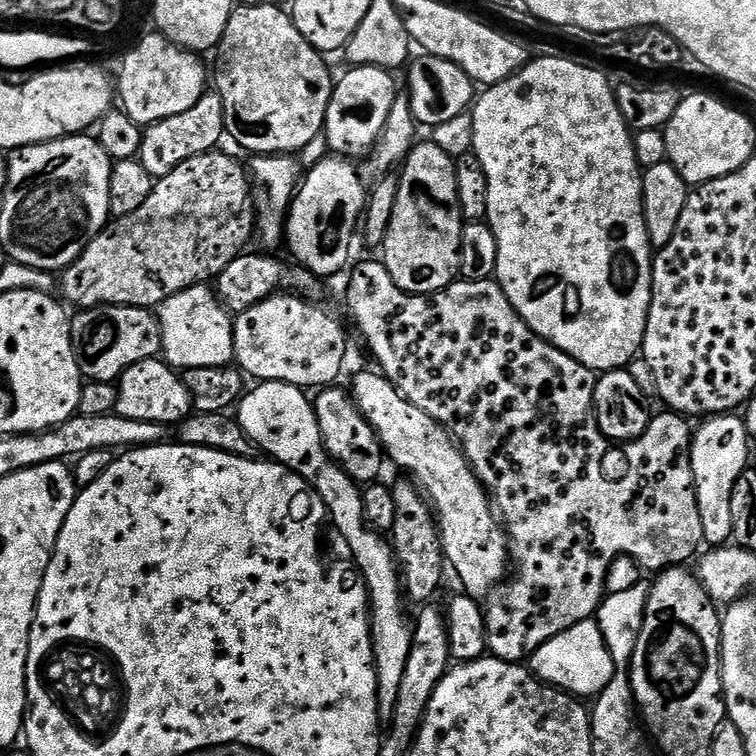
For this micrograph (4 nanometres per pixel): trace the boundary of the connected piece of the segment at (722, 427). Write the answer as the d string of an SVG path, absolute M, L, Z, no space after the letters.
M725 414L705 419L692 438L692 473L696 483L698 518L702 518L704 544L724 546L732 540L734 514L730 514L730 498L734 482L749 467L748 443L750 437L743 419L736 414Z

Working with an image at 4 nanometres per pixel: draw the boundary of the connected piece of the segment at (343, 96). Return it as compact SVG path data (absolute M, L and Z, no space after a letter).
M355 66L347 69L344 77L335 81L330 98L330 106L326 114L326 122L322 133L323 139L328 139L331 151L341 158L357 158L373 151L380 131L386 126L390 110L398 98L396 80L387 68Z

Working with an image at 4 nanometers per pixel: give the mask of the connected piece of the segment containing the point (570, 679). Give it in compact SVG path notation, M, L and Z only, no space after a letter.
M595 619L578 622L578 626L570 626L570 630L562 630L550 642L542 642L538 650L530 657L530 671L537 680L551 684L571 692L577 698L595 698L618 674L618 669L607 649L606 640L602 636Z

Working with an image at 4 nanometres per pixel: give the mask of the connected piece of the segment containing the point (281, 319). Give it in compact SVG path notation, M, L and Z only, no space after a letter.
M277 294L235 317L234 360L253 381L286 382L305 390L335 385L344 368L348 340L344 328L324 308L295 294Z

